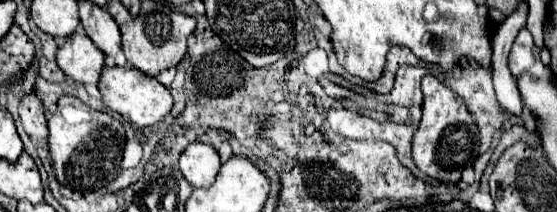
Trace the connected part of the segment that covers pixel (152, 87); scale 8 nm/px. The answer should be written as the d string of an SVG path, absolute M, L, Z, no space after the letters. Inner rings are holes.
M104 65L98 81L98 89L102 95L102 103L110 107L112 111L120 113L122 117L128 117L130 123L136 127L152 127L162 121L164 115L170 113L172 109L172 95L170 91L158 83L154 77L144 75L142 71L136 71L134 67L108 67Z

